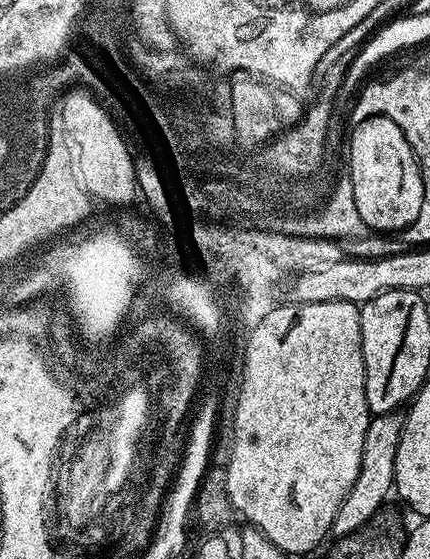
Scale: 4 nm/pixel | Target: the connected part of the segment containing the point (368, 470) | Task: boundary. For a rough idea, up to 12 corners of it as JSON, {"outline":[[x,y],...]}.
{"outline":[[371,416],[360,475],[330,528],[350,537],[395,492],[405,416]]}

